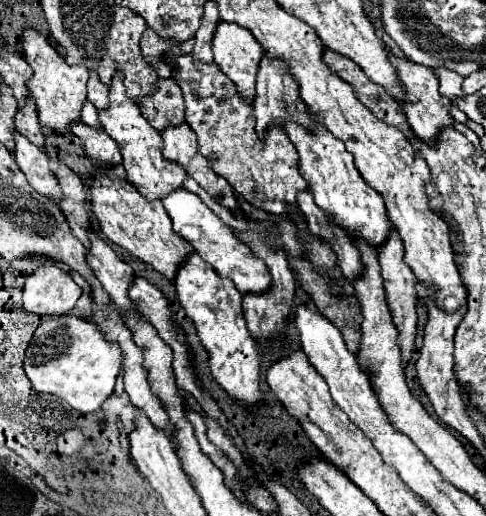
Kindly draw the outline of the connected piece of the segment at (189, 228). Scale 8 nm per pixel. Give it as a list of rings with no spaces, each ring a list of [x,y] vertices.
[[[177,188],[163,198],[163,206],[173,220],[173,230],[183,236],[197,250],[197,254],[215,268],[219,276],[229,278],[241,294],[247,294],[247,290],[263,290],[263,286],[267,286],[267,268],[263,262],[251,254],[251,248],[247,244],[239,242],[239,238],[231,234],[231,228],[223,224],[197,194],[185,188]]]

